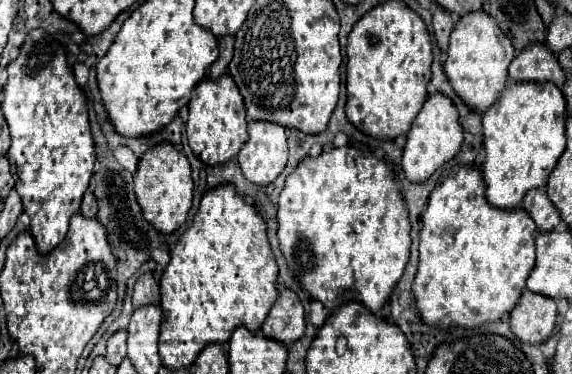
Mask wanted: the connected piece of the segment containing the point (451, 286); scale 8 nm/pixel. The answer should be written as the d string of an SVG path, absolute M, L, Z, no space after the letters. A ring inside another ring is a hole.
M458 165L454 175L440 181L430 193L428 207L422 215L420 231L420 265L412 291L422 321L440 329L450 325L478 327L488 321L502 319L518 303L526 289L528 273L534 265L534 237L538 229L524 209L498 209L486 201L484 177L478 167Z

